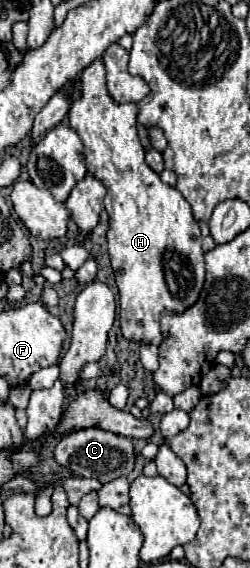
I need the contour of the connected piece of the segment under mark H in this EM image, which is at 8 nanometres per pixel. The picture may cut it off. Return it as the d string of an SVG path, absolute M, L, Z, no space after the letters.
M95 60L89 64L75 80L69 84L79 92L77 100L73 100L69 108L69 124L79 134L83 142L83 162L89 174L97 176L105 188L107 196L103 200L105 210L109 214L109 256L117 280L117 288L121 294L121 330L123 336L137 342L151 342L155 346L161 344L161 312L183 312L193 306L199 298L205 280L205 262L201 250L201 232L199 224L191 214L191 206L181 196L179 190L161 182L161 178L145 164L145 150L137 138L137 104L117 104L105 86L105 66L103 60Z

